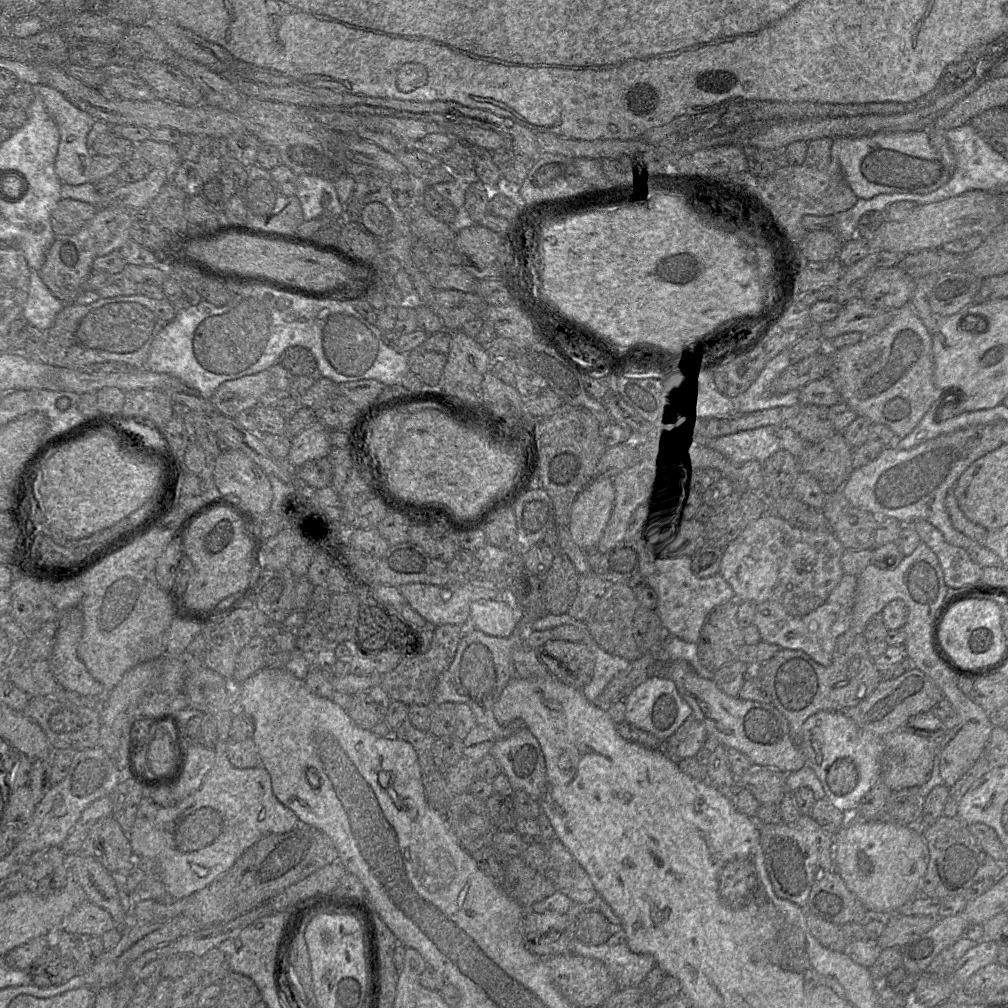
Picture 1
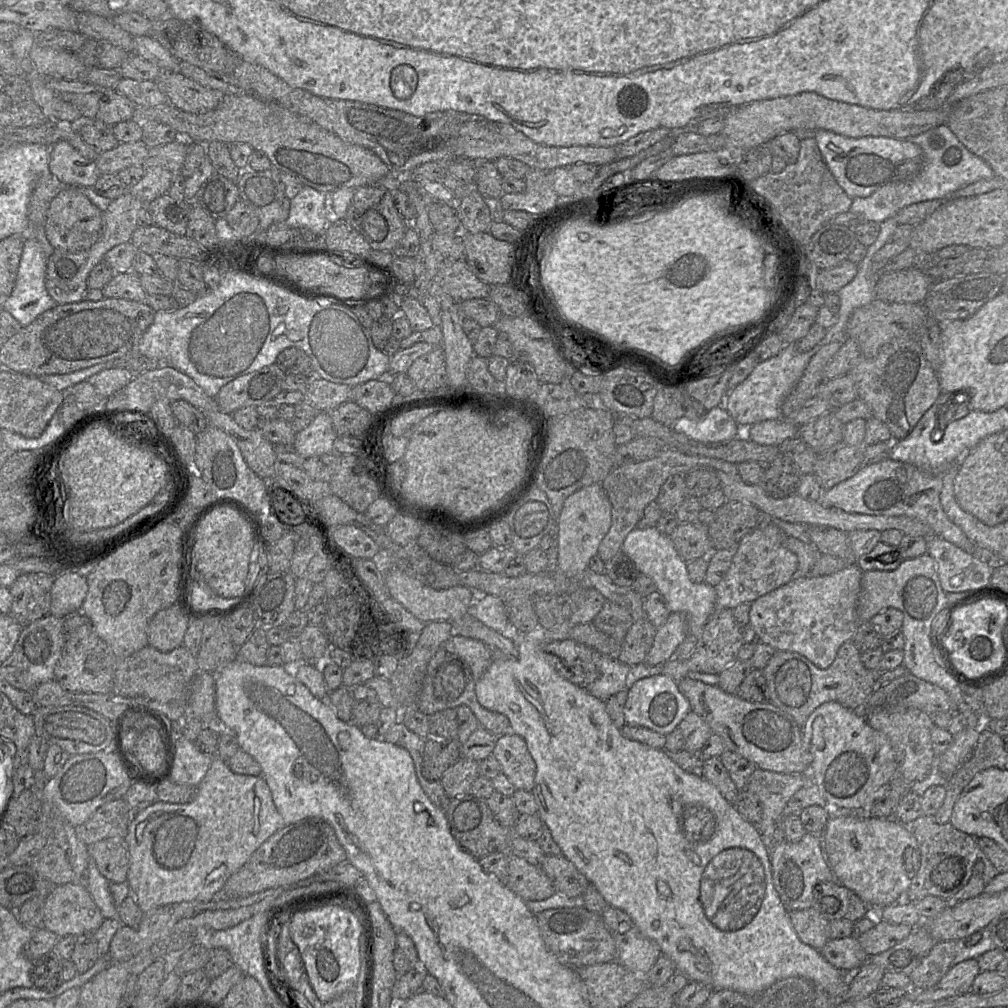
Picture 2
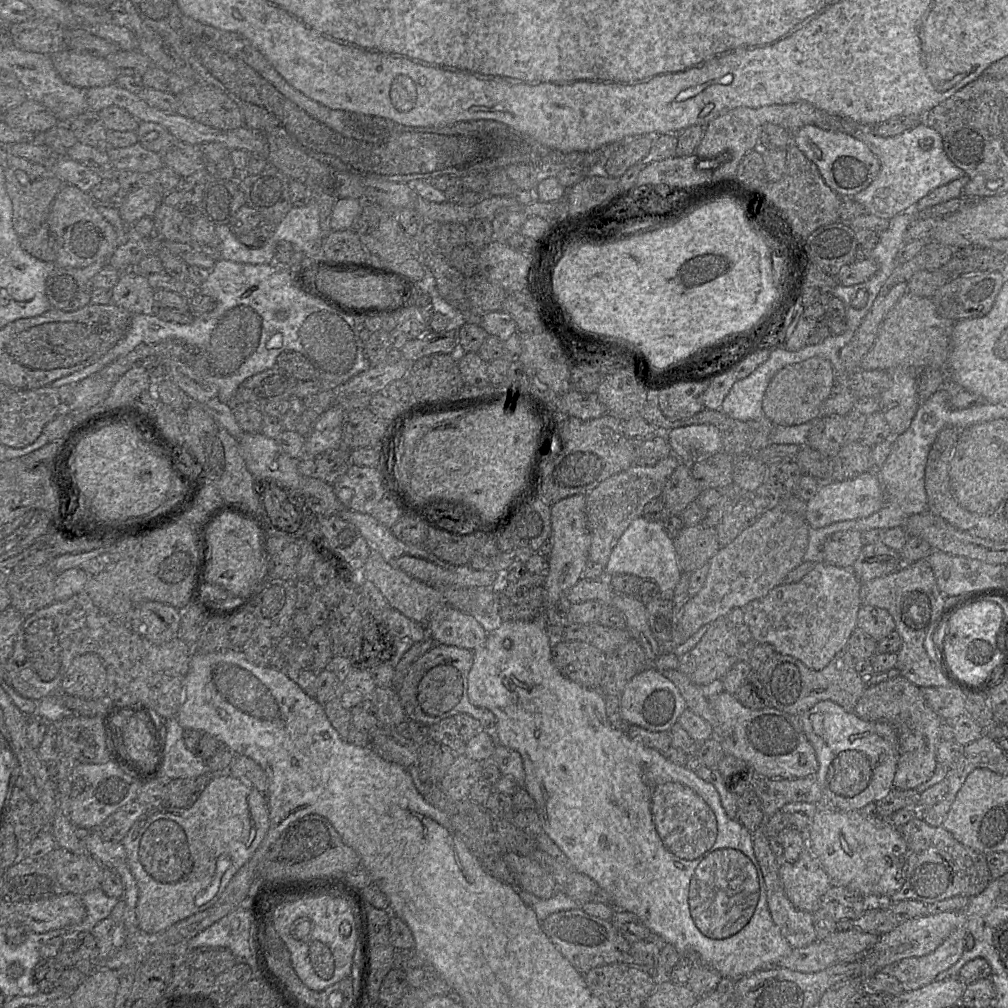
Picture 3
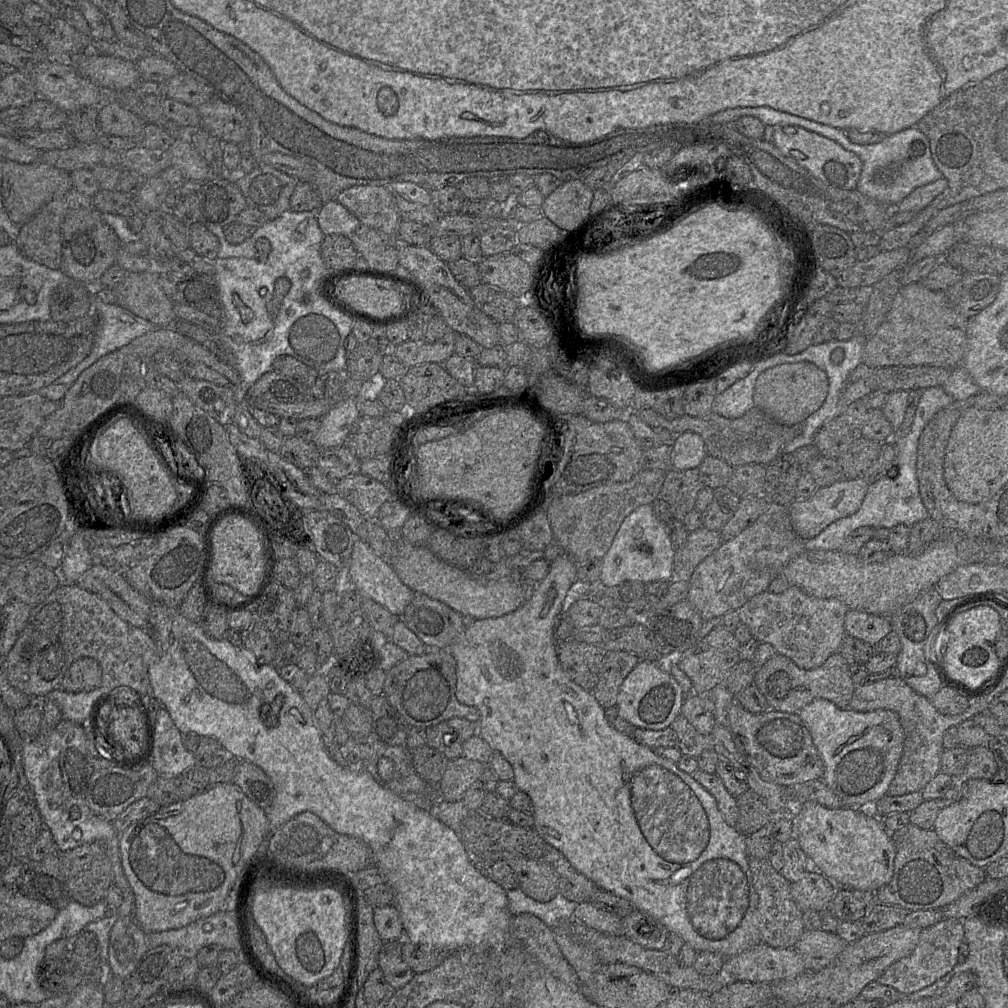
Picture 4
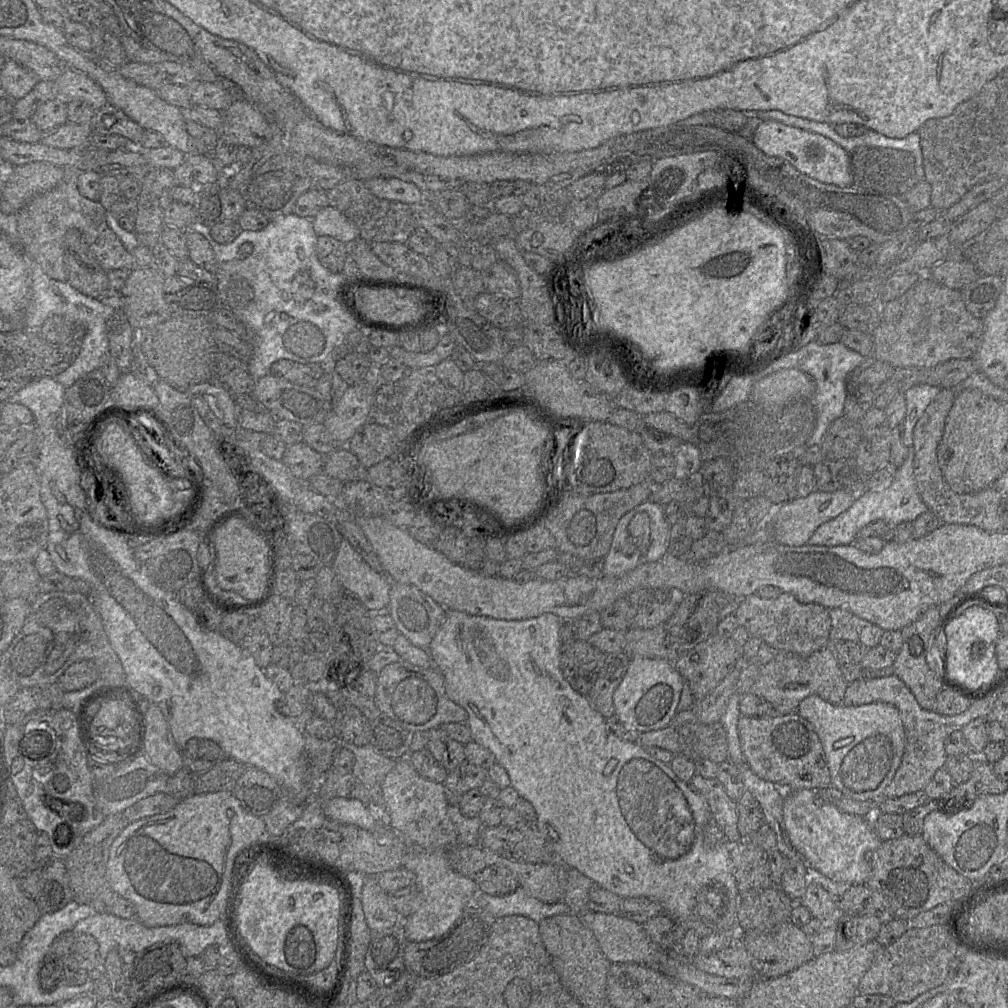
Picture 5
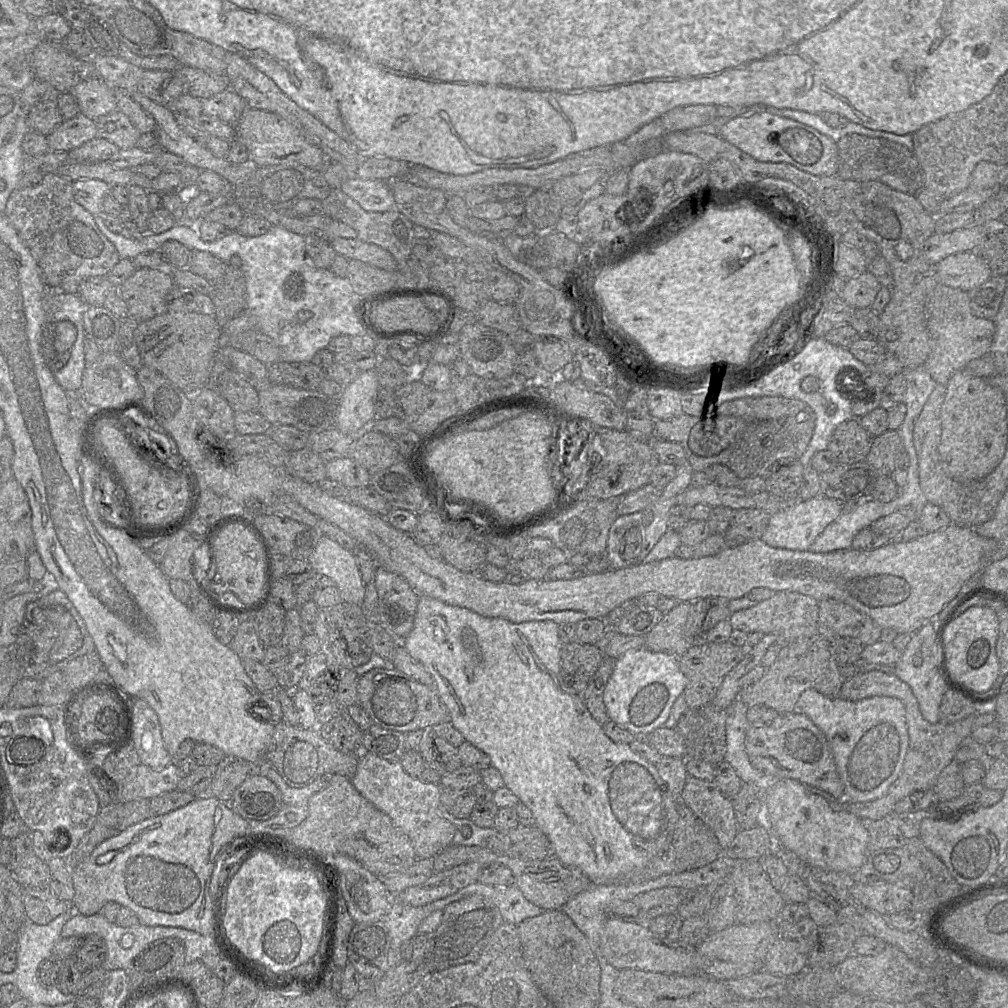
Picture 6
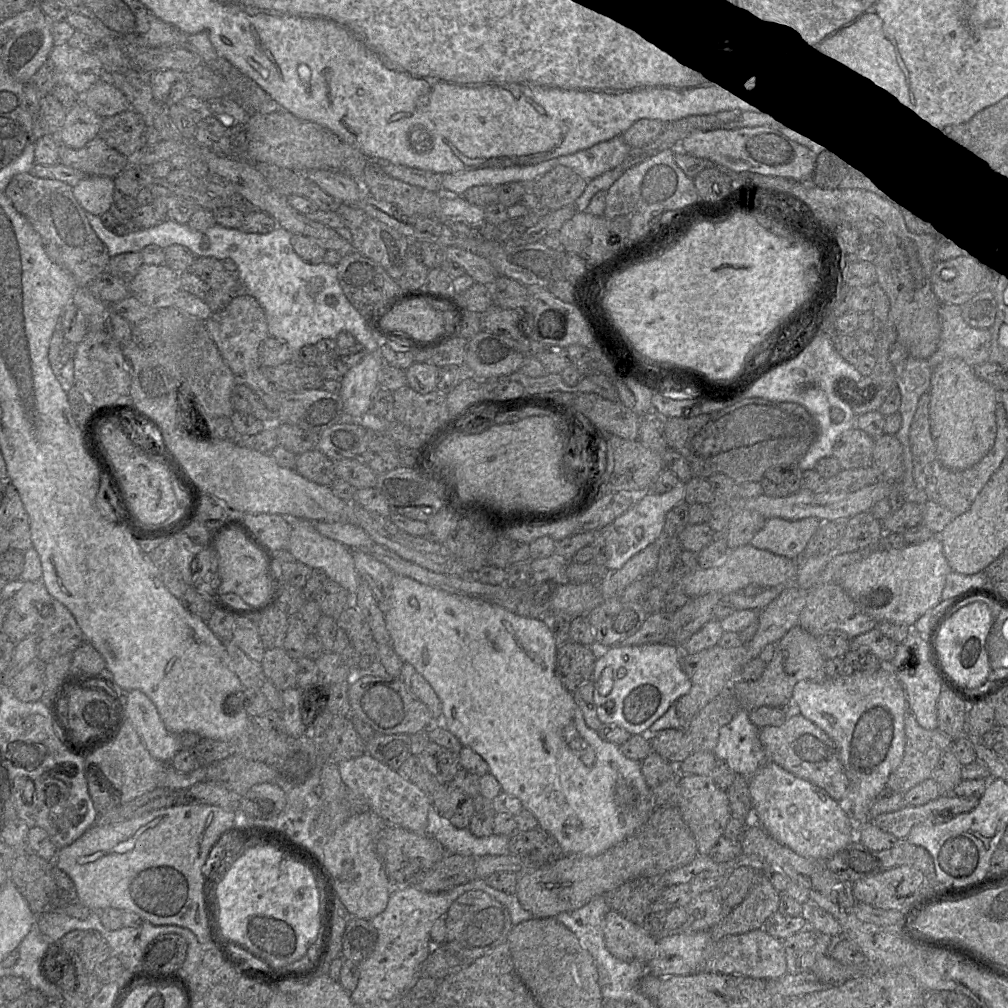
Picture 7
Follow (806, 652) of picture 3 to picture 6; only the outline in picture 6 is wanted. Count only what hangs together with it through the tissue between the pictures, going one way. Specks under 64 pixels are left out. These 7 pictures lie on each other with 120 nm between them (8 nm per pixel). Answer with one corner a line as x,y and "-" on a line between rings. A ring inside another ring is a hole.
779,591
749,608
732,613
729,622
735,630
772,634
776,636
778,643
786,644
799,638
818,636
818,604
811,596
793,591

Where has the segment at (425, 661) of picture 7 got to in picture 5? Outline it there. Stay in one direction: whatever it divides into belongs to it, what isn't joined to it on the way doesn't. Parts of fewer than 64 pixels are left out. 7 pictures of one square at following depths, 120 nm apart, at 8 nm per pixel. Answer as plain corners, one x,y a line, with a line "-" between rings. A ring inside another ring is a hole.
447,610
444,621
432,639
428,652
433,664
443,674
447,696
467,712
467,721
472,740
487,748
494,755
496,763
508,773
510,786
520,797
529,801
536,812
534,827
548,841
557,854
557,860
568,868
574,868
589,879
595,886
613,892
621,898
647,897
660,903
663,913
675,923
683,922
694,929
702,938
709,934
738,928
738,909
740,896
736,880
732,874
729,843
709,849
704,844
704,827
711,817
705,798
695,792
688,783
681,781
665,764
652,757
647,749
636,742
617,737
607,726
604,718
592,705
587,696
574,691
563,677
560,668
559,627
561,619
554,614
545,613
524,620
498,620
488,616
476,616
456,610

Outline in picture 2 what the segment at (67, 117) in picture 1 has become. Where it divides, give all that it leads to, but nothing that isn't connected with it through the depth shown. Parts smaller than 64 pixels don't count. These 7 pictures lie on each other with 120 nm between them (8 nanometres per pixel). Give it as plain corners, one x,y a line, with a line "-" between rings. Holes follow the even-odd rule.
65,140
51,146
49,169
66,187
93,187
100,177
95,161
82,156

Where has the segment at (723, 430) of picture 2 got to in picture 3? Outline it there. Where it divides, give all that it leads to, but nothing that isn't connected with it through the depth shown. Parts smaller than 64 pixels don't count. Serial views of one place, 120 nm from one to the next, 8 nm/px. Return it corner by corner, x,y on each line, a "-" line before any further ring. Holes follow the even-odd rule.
711,424
678,427
664,434
671,452
683,464
692,464
722,451
720,432

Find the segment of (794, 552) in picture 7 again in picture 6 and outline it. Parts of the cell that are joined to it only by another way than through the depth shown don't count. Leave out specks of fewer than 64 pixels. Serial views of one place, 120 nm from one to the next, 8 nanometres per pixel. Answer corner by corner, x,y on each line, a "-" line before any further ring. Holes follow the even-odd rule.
822,495
807,500
794,500
782,510
771,512
761,540
773,548
806,551
825,527
844,510
845,505
842,502

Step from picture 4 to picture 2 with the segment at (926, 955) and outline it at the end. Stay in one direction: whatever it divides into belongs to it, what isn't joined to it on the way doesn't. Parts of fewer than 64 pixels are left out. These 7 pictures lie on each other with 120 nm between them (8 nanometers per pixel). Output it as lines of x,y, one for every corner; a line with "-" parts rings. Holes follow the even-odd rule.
965,938
938,942
910,973
911,986
925,990
937,984
951,969
952,962
964,948

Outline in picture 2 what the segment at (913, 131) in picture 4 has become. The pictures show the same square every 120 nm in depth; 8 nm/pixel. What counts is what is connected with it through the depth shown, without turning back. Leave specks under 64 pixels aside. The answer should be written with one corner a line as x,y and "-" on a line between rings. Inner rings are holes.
946,124
907,139
921,147
922,168
911,180
885,185
866,198
853,198
850,212
863,221
881,224
906,206
943,199
963,186
995,176
992,168
982,158
970,152

